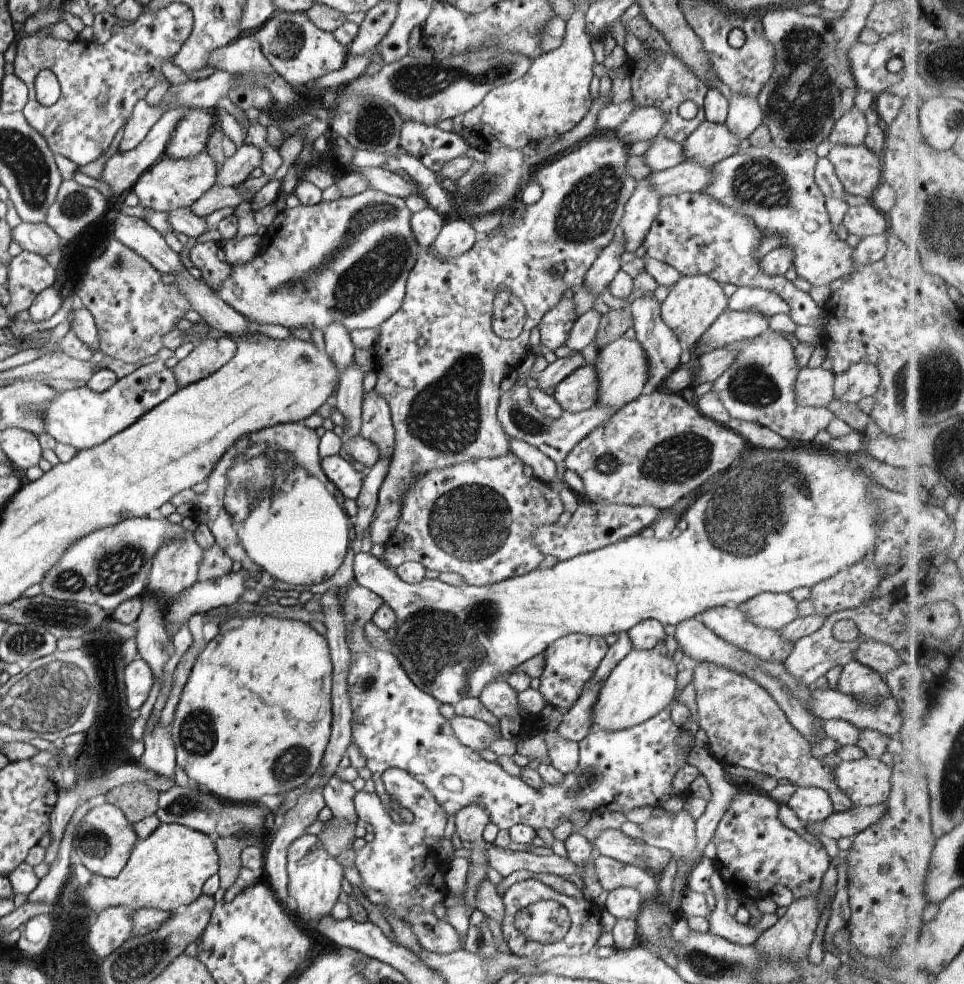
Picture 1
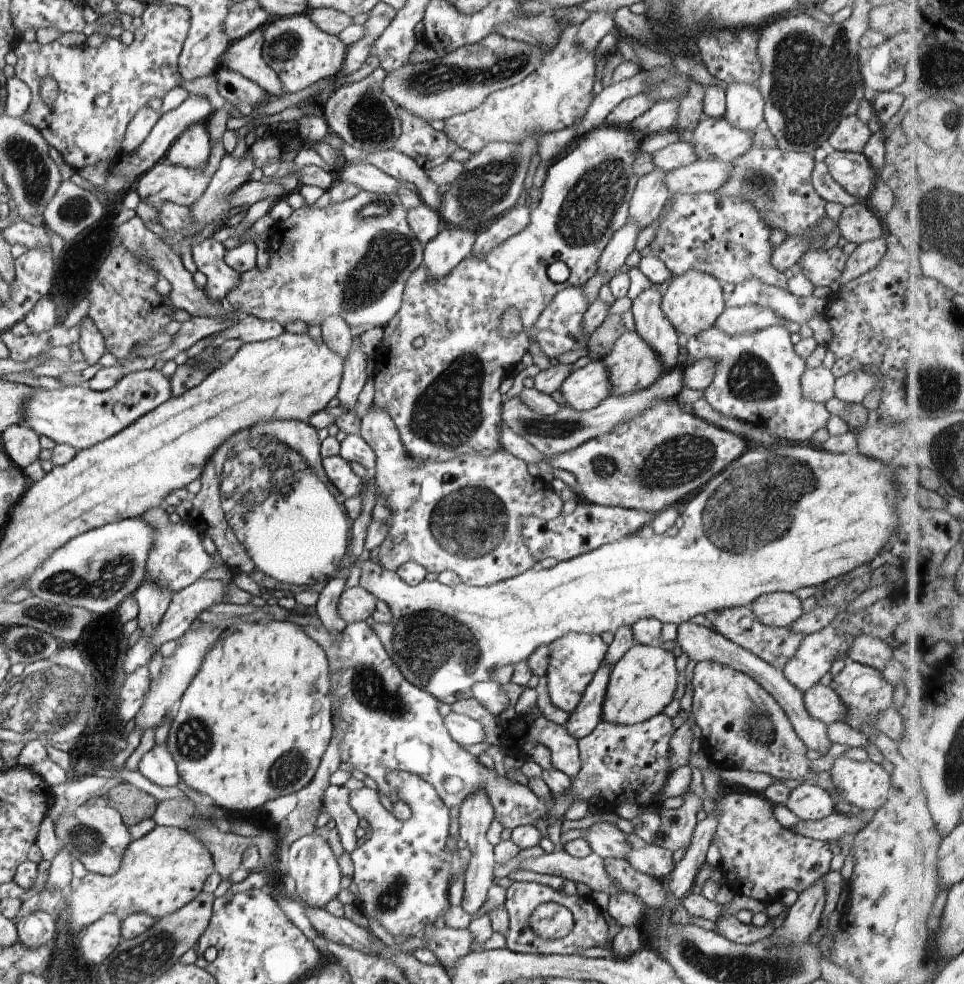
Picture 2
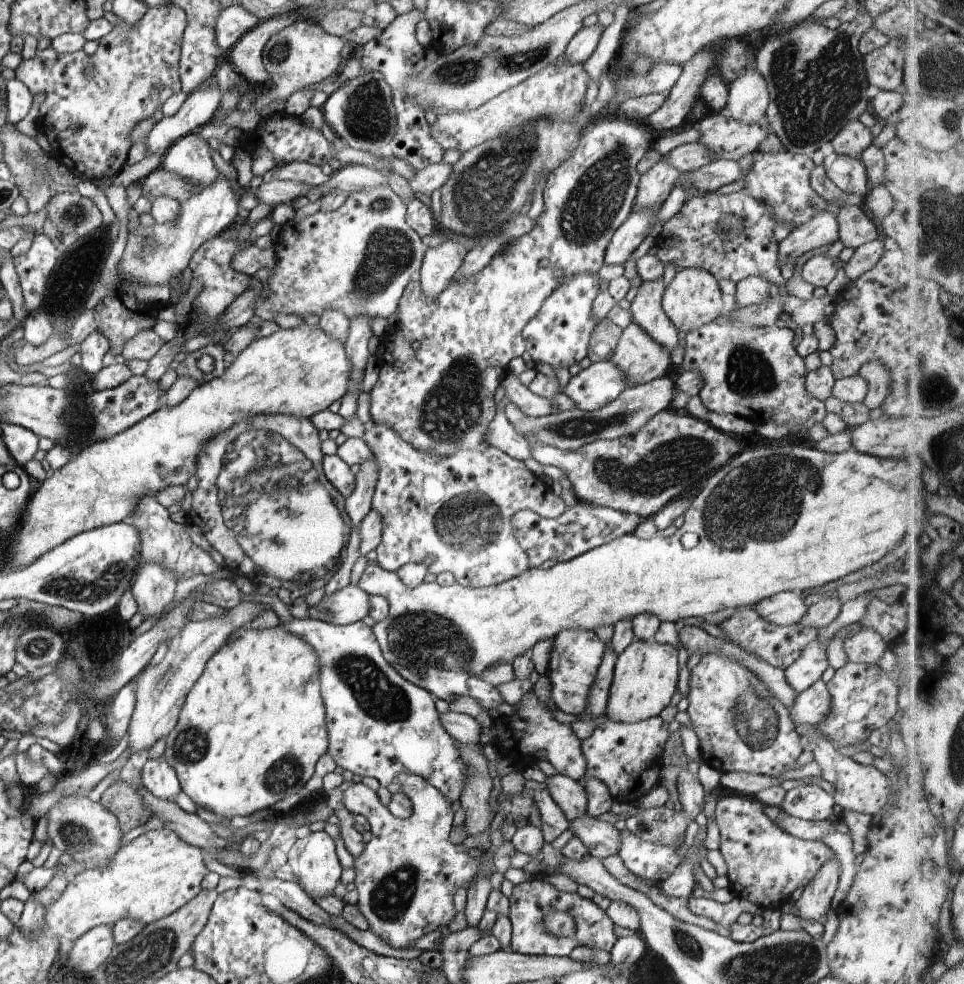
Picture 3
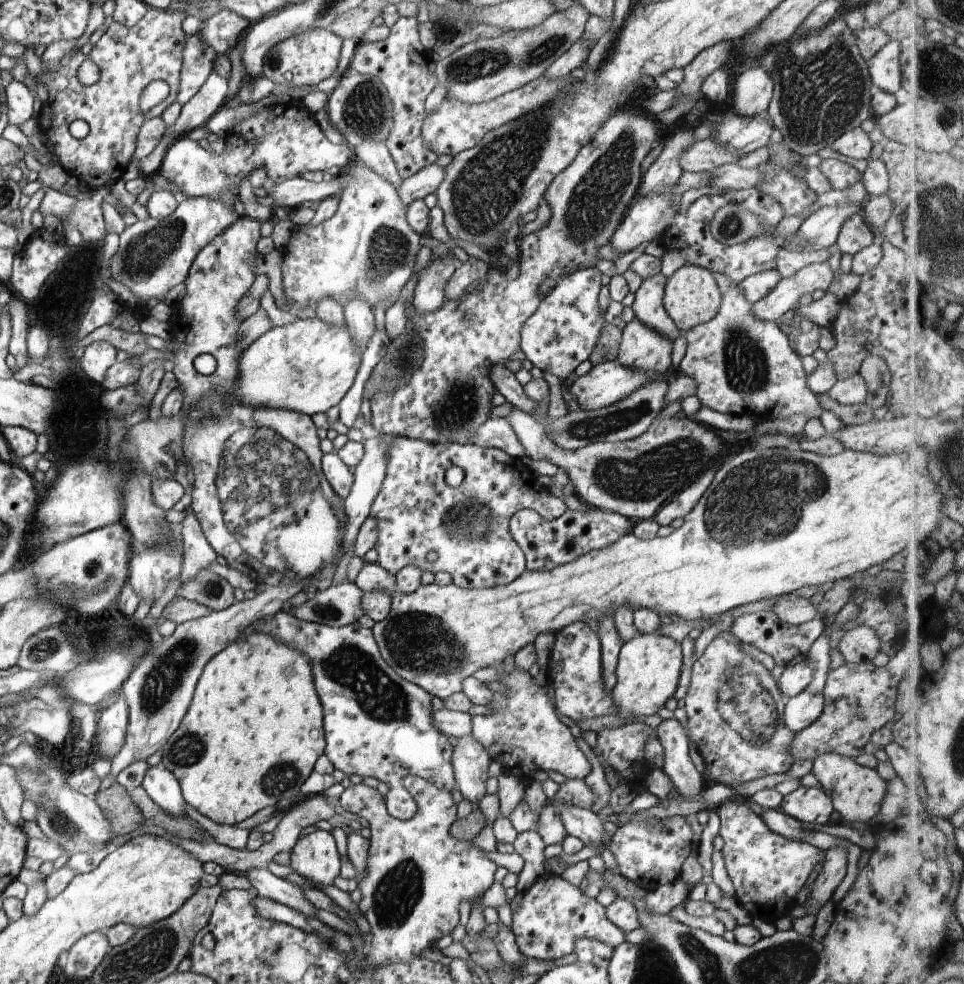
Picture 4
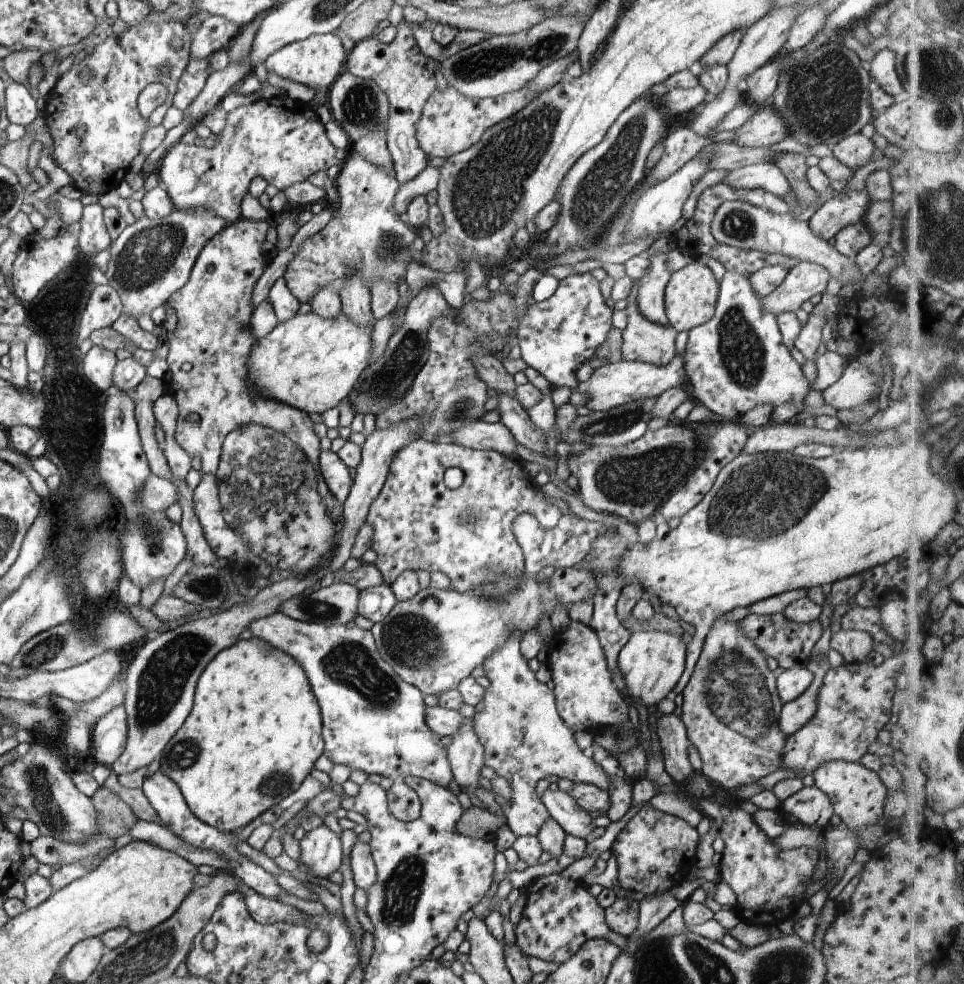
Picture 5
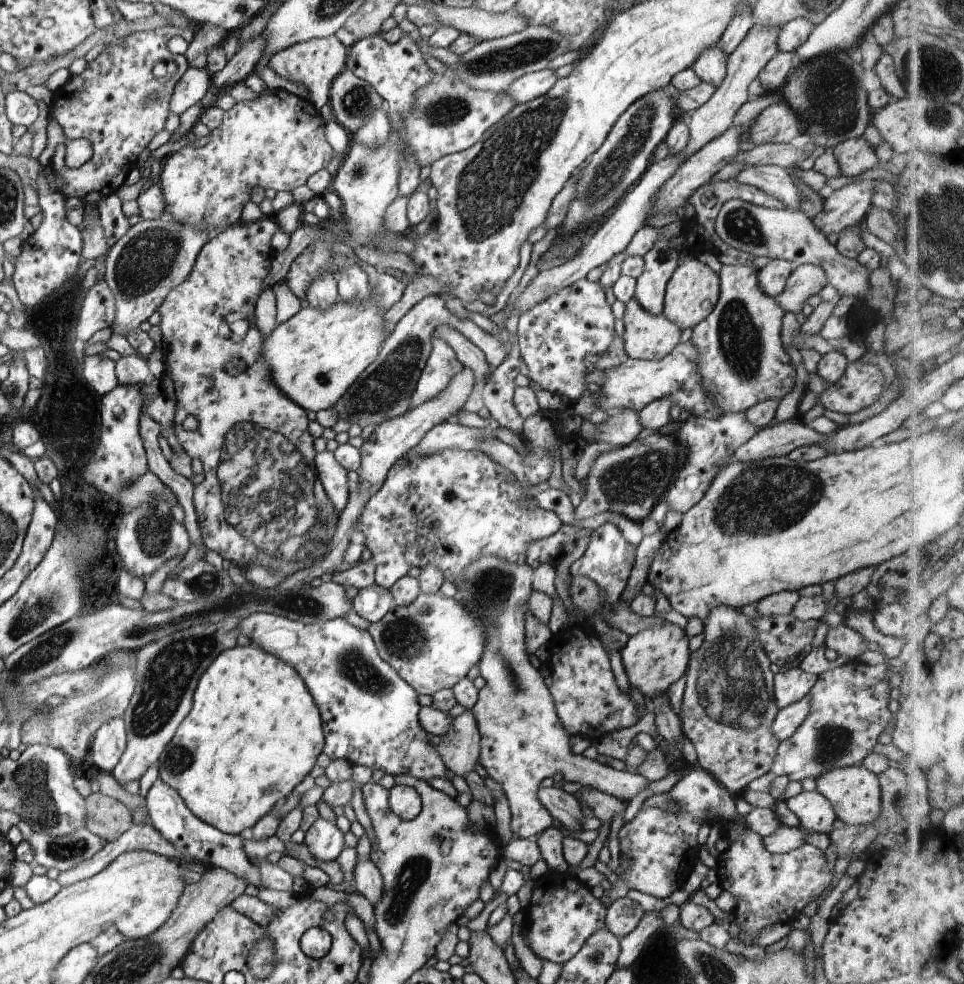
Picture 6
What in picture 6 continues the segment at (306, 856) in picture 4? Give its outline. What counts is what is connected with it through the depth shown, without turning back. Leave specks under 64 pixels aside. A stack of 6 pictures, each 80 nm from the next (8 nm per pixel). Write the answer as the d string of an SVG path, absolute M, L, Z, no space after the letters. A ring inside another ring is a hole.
M318 817L307 832L303 843L309 853L320 862L330 862L340 856L344 848L344 833L336 823Z

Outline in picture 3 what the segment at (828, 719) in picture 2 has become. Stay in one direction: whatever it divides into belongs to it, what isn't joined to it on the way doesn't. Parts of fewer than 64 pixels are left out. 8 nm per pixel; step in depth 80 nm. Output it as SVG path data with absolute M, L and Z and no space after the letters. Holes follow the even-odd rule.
M818 679L796 697L788 712L795 726L802 723L817 726L826 720L830 711L831 694L828 692L827 684Z

